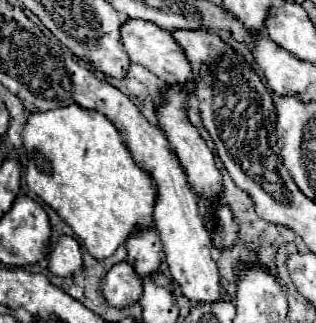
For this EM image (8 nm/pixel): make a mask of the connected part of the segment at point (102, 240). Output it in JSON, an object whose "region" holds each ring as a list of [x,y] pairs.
{"region":[[[72,104],[60,110],[30,112],[22,130],[28,154],[26,184],[76,232],[96,260],[110,258],[132,234],[154,228],[158,184],[140,168],[116,126],[96,110]]]}

